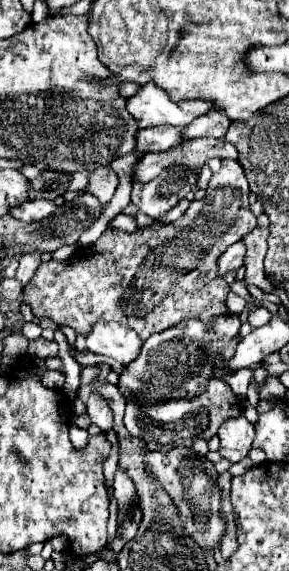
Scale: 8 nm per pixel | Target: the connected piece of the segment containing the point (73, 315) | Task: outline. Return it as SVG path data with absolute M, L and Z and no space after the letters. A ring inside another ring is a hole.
M222 160L222 168L212 174L206 188L204 200L190 202L188 210L172 224L158 230L138 228L134 234L122 230L106 230L92 246L78 248L64 262L42 262L32 280L22 290L22 300L32 308L36 318L50 318L56 324L68 324L76 334L86 336L96 320L110 320L122 326L134 326L134 332L146 340L156 332L162 332L180 320L202 318L210 326L214 316L228 314L226 294L230 292L228 282L218 276L218 258L226 248L256 228L256 216L248 204L248 180L242 166L236 160Z

